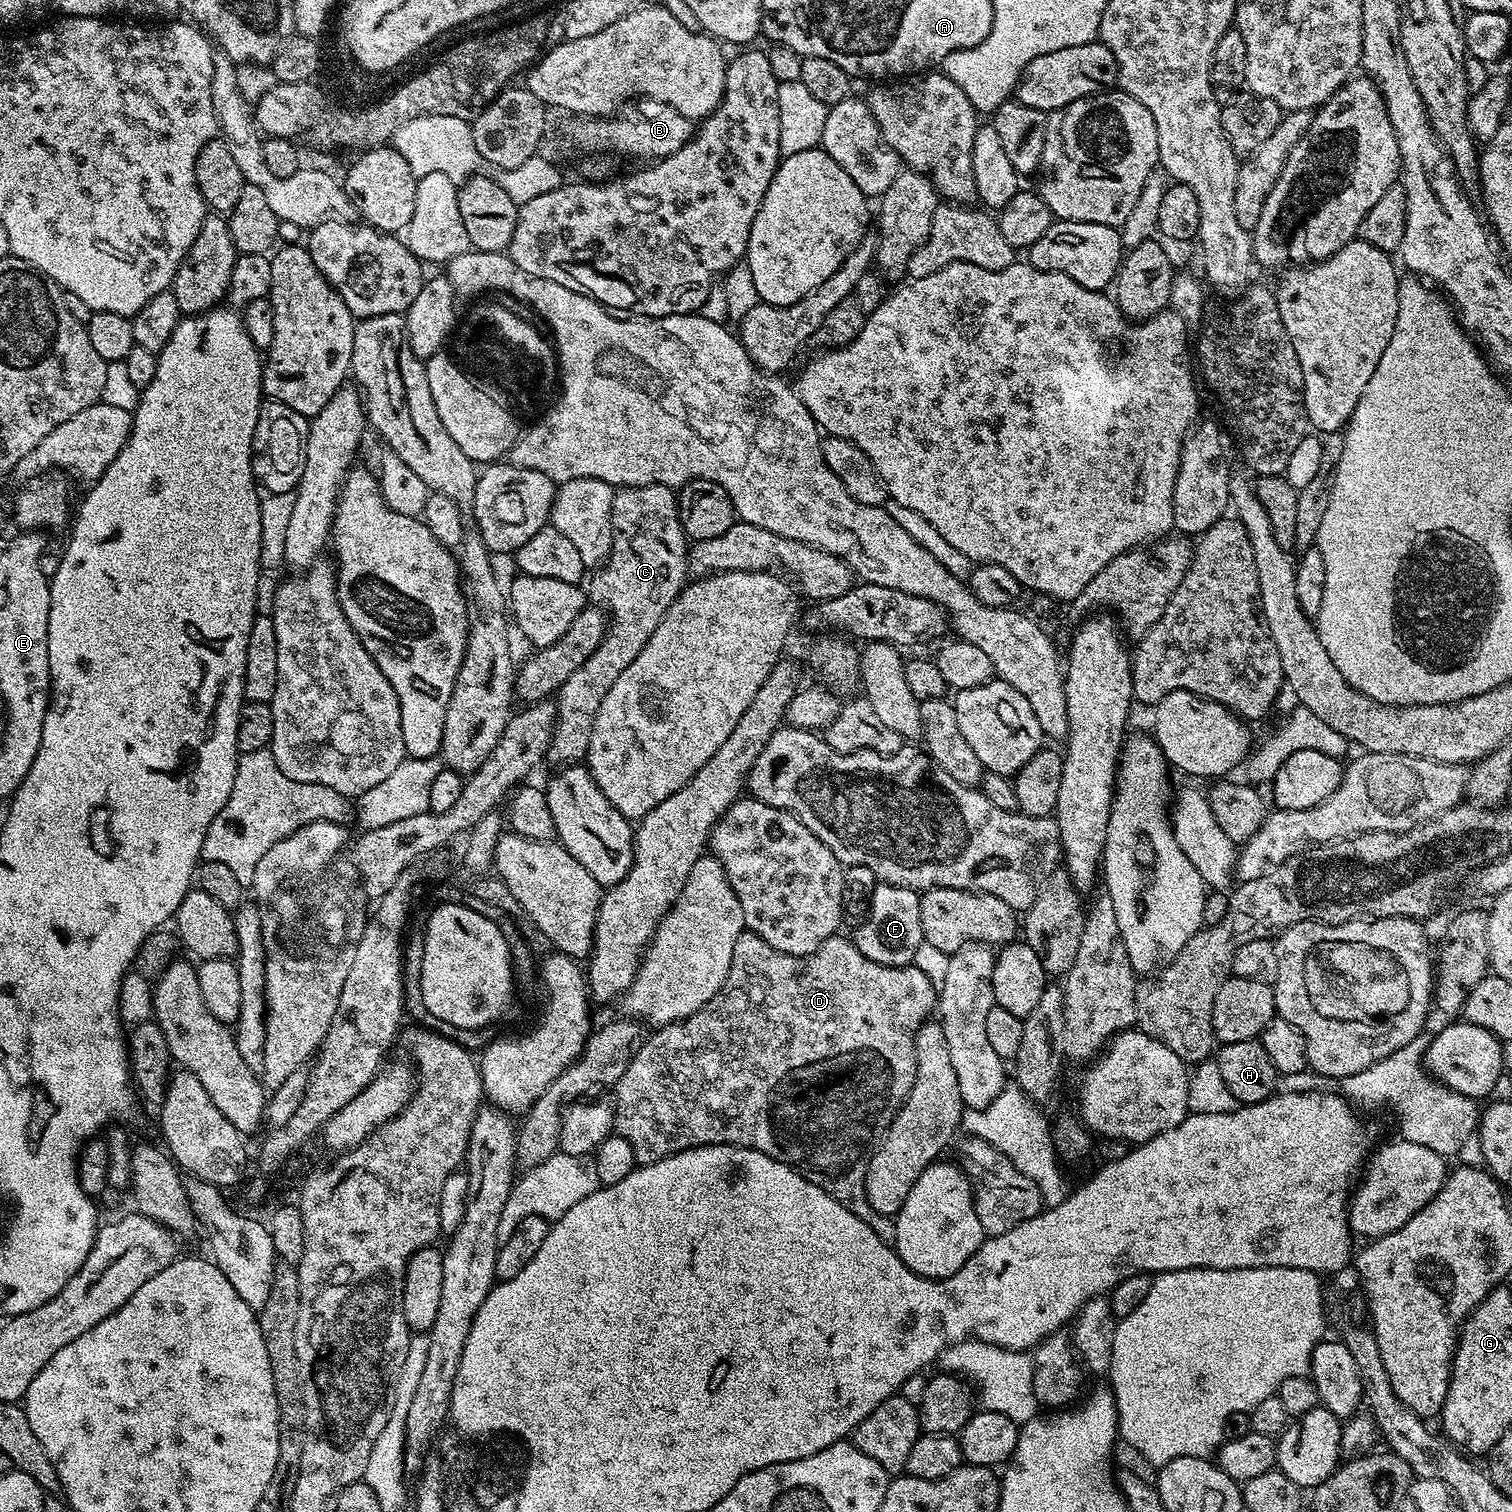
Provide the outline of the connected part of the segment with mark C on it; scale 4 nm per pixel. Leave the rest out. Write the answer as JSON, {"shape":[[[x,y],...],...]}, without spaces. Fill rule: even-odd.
{"shape":[[[651,484],[650,486],[638,486],[637,488],[621,488],[616,492],[616,497],[612,503],[612,552],[609,554],[603,567],[595,573],[597,576],[592,580],[592,592],[590,588],[591,599],[593,596],[596,599],[593,601],[597,605],[606,606],[607,615],[610,617],[610,627],[605,632],[598,650],[594,650],[594,654],[590,658],[586,658],[586,662],[582,662],[582,666],[578,666],[578,670],[574,670],[574,674],[570,674],[570,678],[566,678],[566,682],[561,686],[560,691],[555,693],[556,725],[552,731],[552,745],[549,746],[546,757],[549,765],[552,763],[556,764],[555,766],[571,766],[581,763],[587,757],[594,718],[602,706],[602,698],[606,698],[606,694],[610,694],[610,686],[614,686],[614,682],[618,682],[618,678],[622,675],[622,670],[626,670],[626,666],[630,666],[630,662],[634,662],[634,658],[638,658],[638,654],[642,654],[642,646],[646,646],[646,642],[650,642],[650,634],[654,634],[654,630],[658,630],[658,622],[662,622],[666,610],[670,610],[670,606],[680,596],[680,591],[683,590],[686,581],[689,579],[689,547],[690,541],[684,534],[684,523],[680,520],[680,501],[673,489],[666,487],[665,484]]]}

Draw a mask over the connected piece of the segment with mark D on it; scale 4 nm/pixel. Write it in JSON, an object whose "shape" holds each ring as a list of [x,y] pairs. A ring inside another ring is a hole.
{"shape":[[[745,930],[738,938],[738,942],[734,942],[734,954],[730,962],[730,974],[726,974],[726,982],[718,990],[718,994],[714,994],[714,998],[710,998],[710,1002],[706,1002],[706,1006],[702,1006],[702,1010],[698,1010],[694,1014],[690,1014],[685,1020],[679,1020],[676,1024],[667,1024],[665,1028],[657,1028],[651,1034],[652,1037],[648,1041],[645,1039],[643,1043],[637,1047],[632,1054],[632,1060],[626,1066],[626,1070],[622,1074],[622,1078],[615,1084],[614,1093],[616,1092],[616,1100],[614,1099],[614,1132],[615,1135],[621,1136],[630,1144],[634,1150],[634,1158],[637,1165],[653,1164],[667,1156],[673,1156],[675,1152],[681,1152],[687,1148],[697,1148],[703,1144],[733,1144],[734,1146],[742,1146],[743,1148],[753,1148],[762,1154],[766,1154],[770,1158],[774,1158],[778,1162],[788,1164],[798,1174],[802,1174],[802,1178],[806,1178],[810,1182],[814,1182],[814,1186],[818,1186],[822,1190],[826,1190],[826,1194],[830,1194],[830,1198],[834,1198],[838,1202],[842,1202],[842,1206],[846,1206],[846,1210],[850,1210],[850,1214],[854,1214],[858,1218],[862,1218],[862,1222],[866,1222],[866,1226],[870,1226],[870,1230],[874,1230],[874,1234],[878,1234],[878,1238],[882,1238],[882,1242],[895,1245],[896,1243],[896,1221],[893,1217],[886,1214],[878,1214],[878,1210],[874,1210],[874,1206],[870,1206],[870,1202],[866,1198],[866,1170],[868,1163],[872,1157],[872,1153],[878,1143],[888,1130],[888,1125],[895,1118],[898,1109],[904,1105],[904,1099],[910,1094],[910,1086],[914,1082],[914,1074],[916,1073],[916,1031],[926,1023],[928,1016],[933,1015],[934,1009],[938,1004],[938,988],[932,983],[930,978],[922,972],[922,970],[907,964],[899,968],[898,966],[882,966],[878,962],[870,962],[870,958],[866,958],[866,954],[862,954],[862,950],[858,950],[855,939],[844,937],[844,934],[837,934],[826,938],[826,942],[822,942],[822,946],[818,946],[818,950],[814,950],[805,956],[791,956],[782,950],[774,950],[774,946],[770,946],[770,942],[762,942],[762,938],[758,938],[758,934]]]}

